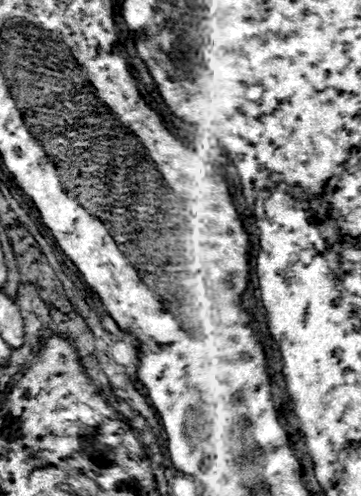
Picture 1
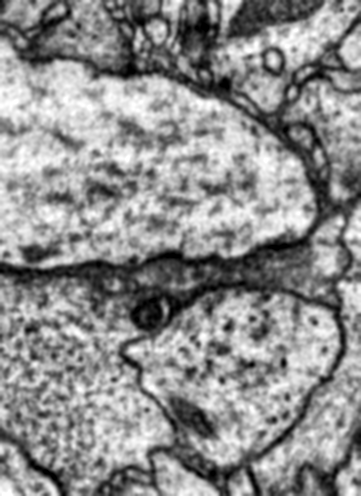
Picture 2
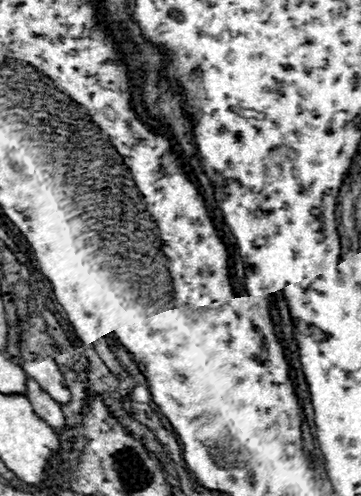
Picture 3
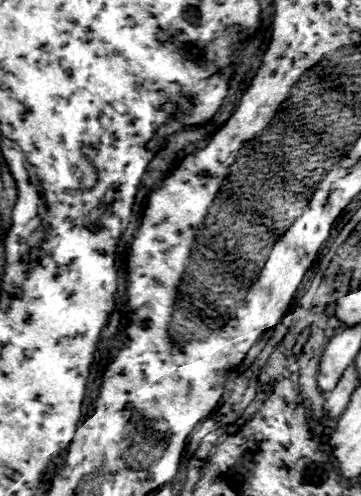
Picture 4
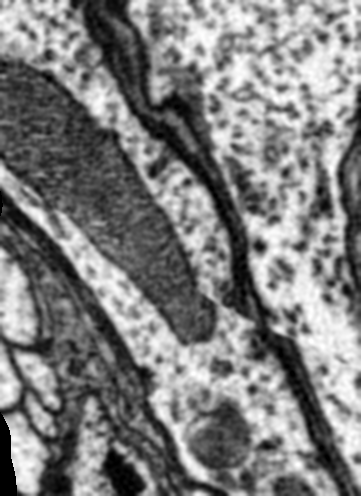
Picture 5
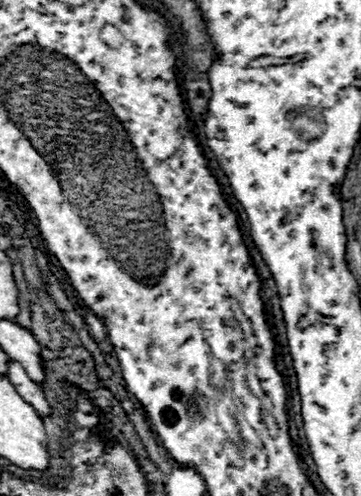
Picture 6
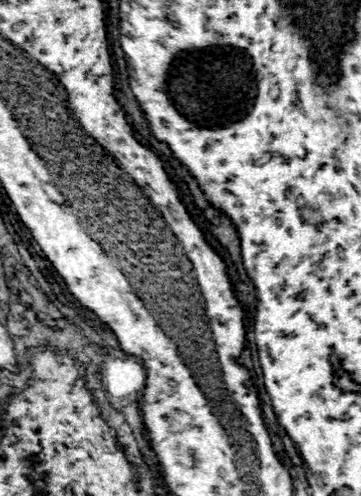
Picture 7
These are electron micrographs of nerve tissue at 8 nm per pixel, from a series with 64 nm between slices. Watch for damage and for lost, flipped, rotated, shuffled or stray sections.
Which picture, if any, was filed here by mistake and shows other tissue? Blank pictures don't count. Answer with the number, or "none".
2

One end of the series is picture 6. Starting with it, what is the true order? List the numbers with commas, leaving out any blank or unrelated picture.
6, 3, 5, 4, 1, 7

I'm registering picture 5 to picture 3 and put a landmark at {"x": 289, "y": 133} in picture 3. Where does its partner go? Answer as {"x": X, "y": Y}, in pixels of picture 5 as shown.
{"x": 291, "y": 115}

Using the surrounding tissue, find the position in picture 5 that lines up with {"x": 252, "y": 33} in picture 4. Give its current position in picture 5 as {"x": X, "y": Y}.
{"x": 106, "y": 29}

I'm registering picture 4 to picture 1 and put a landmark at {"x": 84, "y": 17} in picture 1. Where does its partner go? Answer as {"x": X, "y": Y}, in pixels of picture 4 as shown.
{"x": 306, "y": 31}

